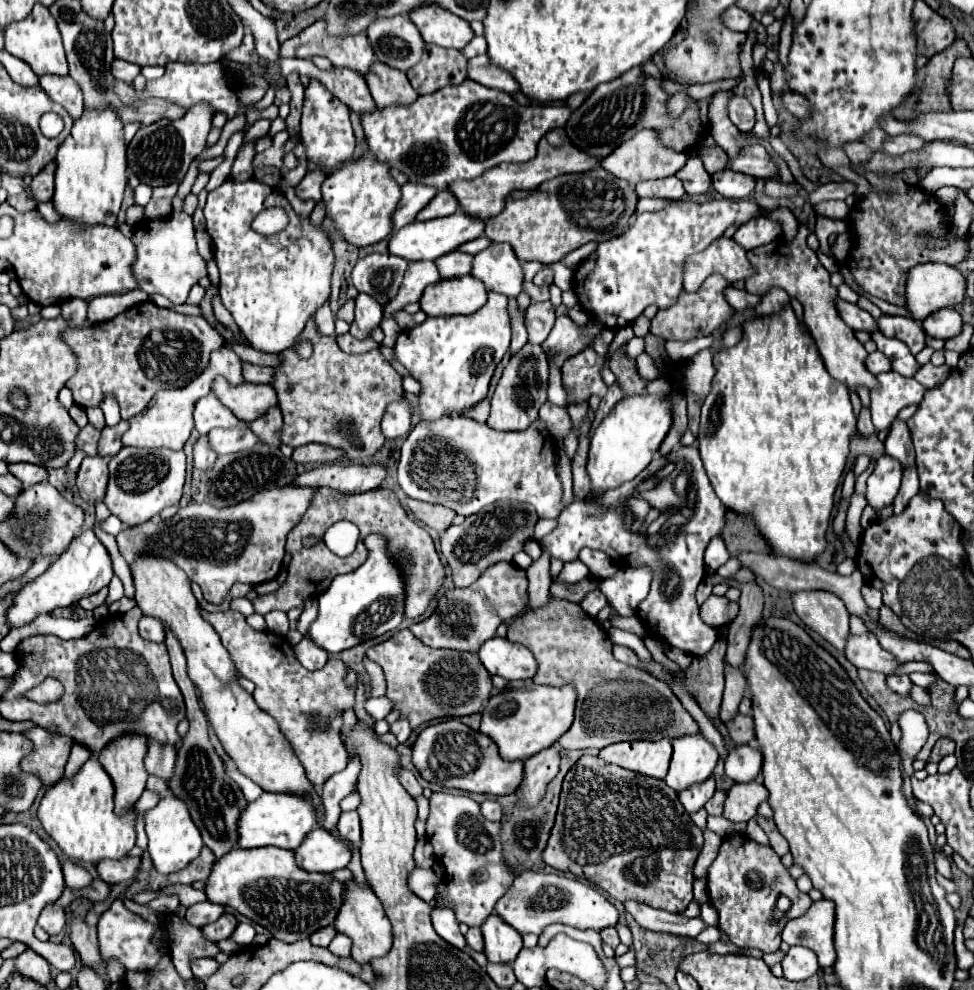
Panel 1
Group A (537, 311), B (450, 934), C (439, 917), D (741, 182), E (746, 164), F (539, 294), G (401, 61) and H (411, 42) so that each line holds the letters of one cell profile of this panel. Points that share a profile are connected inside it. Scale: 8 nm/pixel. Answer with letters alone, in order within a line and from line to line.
A
B C
D
E
F
G H

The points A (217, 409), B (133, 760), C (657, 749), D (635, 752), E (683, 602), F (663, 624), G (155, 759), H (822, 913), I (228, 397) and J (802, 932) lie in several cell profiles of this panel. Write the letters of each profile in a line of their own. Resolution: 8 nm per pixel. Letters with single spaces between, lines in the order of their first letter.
A
B
C D
E F
G
H J
I

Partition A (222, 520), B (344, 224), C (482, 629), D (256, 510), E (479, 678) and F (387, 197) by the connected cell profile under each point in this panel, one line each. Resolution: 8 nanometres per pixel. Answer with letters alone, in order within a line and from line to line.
A D
B F
C
E

